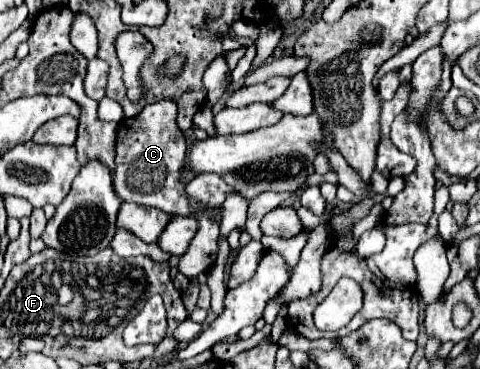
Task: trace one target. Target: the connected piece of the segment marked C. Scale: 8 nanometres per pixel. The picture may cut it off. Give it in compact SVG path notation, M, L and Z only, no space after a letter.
M171 98L157 104L149 104L141 114L119 122L117 154L113 186L123 202L135 202L141 206L155 206L173 216L189 216L191 206L181 182L183 166L187 160L187 140L177 126L177 102Z

